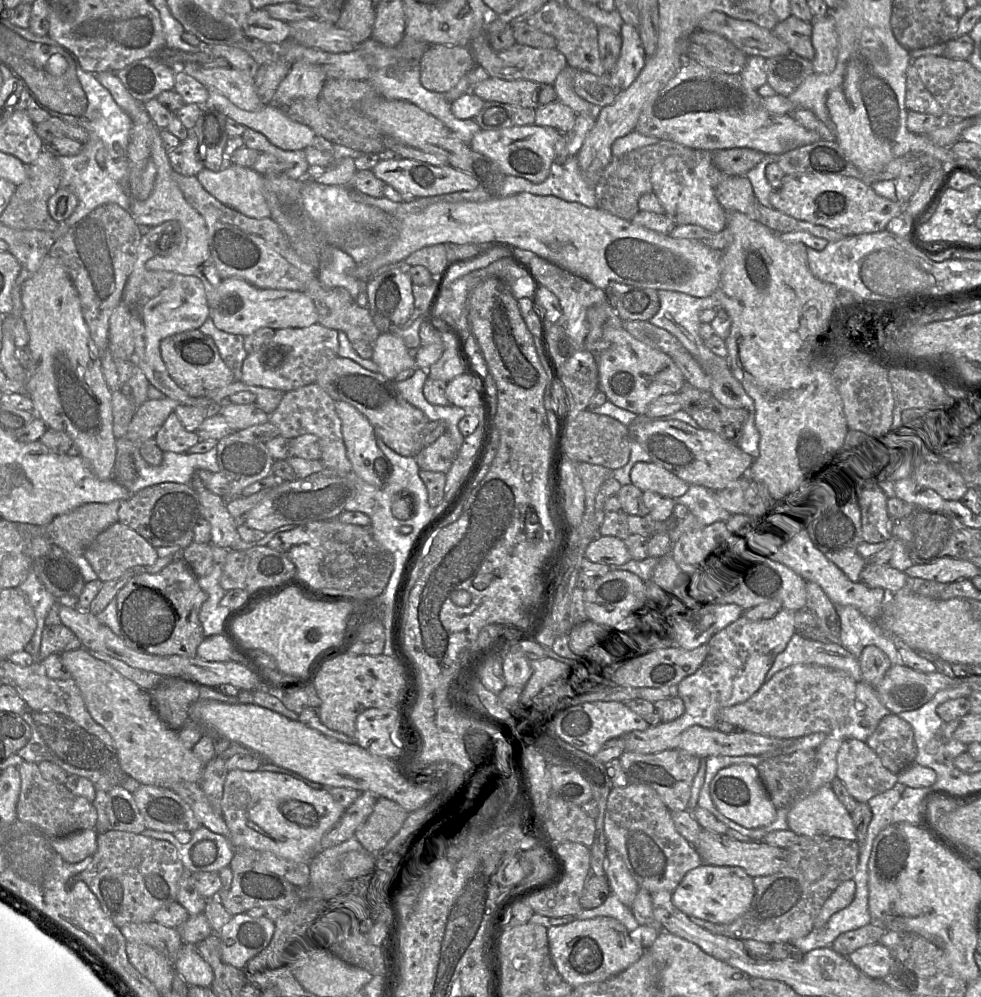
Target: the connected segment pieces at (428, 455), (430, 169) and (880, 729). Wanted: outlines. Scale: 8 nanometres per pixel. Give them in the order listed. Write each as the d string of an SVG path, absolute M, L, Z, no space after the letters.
M445 432L431 445L424 447L415 459L420 469L447 473L457 456L457 446Z
M403 157L381 159L372 169L374 175L400 193L414 197L429 197L458 191L473 191L479 187L478 181L470 174L451 165L432 164Z
M891 713L883 718L865 743L877 754L884 767L896 775L915 763L917 746L913 728L898 714Z

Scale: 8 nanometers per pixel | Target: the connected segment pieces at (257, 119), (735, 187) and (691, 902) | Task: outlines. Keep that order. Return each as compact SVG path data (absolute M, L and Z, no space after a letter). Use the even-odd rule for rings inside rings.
M209 91L207 104L237 125L263 134L273 145L283 150L304 150L316 136L309 126L290 118L276 104L266 105L257 111L246 111L214 91Z
M726 176L718 185L717 197L725 211L747 213L756 199L752 184L745 176Z
M702 863L688 871L671 894L673 905L686 914L716 924L727 924L750 907L755 889L753 878L742 868Z

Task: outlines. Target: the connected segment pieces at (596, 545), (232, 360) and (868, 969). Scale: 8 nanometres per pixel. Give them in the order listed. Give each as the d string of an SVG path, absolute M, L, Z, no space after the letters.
M602 535L588 545L585 557L592 562L609 566L622 565L631 559L624 540L615 536Z
M210 318L199 330L213 339L223 361L232 370L235 381L240 381L243 361L249 354L244 348L245 337L219 330Z
M879 942L859 948L847 957L863 974L877 980L885 978L893 960L890 950Z

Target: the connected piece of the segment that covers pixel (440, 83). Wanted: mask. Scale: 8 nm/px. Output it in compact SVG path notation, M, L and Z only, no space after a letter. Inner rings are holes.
M431 44L418 61L420 82L430 91L445 94L475 66L468 47Z

